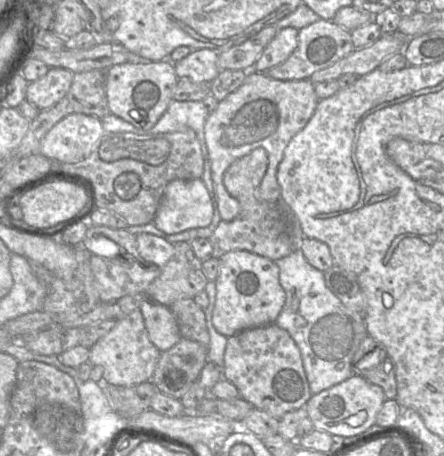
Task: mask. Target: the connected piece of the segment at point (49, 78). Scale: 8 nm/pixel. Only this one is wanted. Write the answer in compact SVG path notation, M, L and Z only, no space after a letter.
M50 68L40 79L30 82L26 100L39 111L48 110L59 103L72 85L74 73L64 68Z

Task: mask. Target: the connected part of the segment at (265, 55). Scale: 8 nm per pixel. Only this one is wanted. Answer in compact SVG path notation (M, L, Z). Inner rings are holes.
M294 27L278 30L258 57L253 70L267 72L285 62L298 46L298 33L299 30Z

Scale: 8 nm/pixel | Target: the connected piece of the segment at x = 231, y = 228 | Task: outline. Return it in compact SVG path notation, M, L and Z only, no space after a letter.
M259 147L233 162L224 172L223 184L240 205L240 212L231 221L221 220L209 238L211 257L219 259L225 253L241 250L277 261L295 250L292 214L281 202L267 202L258 194L258 187L265 175L268 155Z

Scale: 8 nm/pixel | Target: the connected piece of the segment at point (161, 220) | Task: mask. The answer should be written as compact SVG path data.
M177 179L166 185L153 224L166 234L177 234L206 227L212 217L212 203L202 179Z

